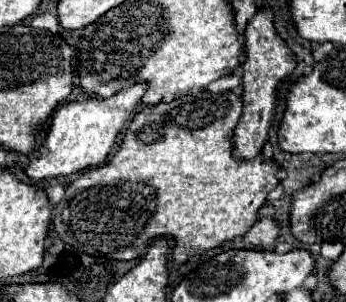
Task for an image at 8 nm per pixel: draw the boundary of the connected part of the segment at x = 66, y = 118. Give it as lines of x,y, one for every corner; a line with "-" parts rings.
137,83
133,87
121,89
109,99
73,101
59,107
53,115
53,121
51,121
51,127
47,131
43,145
31,155
25,175
33,181
41,181
41,179
71,175
87,167
101,165
107,159
109,151
113,149
115,139
119,131
123,129
123,125
131,121
133,111
139,105
139,99
145,93
145,89
147,89
145,83

